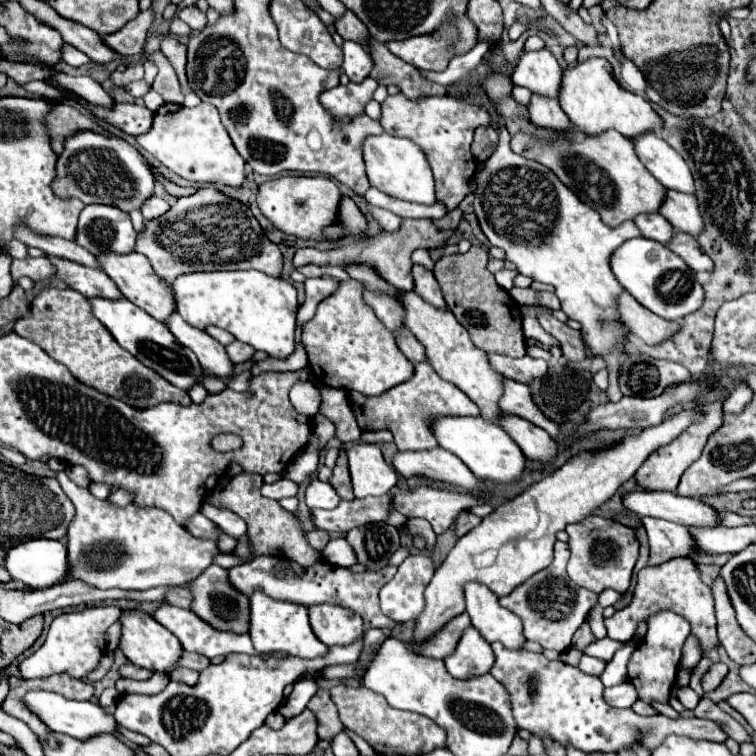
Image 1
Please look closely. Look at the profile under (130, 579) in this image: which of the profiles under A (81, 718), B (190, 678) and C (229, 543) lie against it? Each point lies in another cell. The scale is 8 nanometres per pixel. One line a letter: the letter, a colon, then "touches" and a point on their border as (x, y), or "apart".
A: apart
B: apart
C: touches (218, 547)

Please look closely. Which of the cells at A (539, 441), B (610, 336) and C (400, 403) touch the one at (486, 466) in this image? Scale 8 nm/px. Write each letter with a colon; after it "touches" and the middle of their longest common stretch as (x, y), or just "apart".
A: touches (512, 439)
B: apart
C: touches (447, 415)

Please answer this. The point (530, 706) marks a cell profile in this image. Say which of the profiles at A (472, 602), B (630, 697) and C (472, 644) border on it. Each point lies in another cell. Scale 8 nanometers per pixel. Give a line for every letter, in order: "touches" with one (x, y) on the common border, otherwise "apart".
A: touches (506, 646)
B: touches (611, 704)
C: touches (493, 655)

